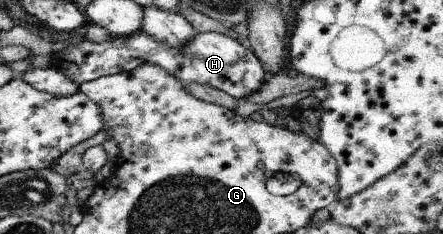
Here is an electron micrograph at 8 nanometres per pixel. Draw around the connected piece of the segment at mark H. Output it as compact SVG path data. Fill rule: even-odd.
M141 30L134 31L126 37L112 36L110 41L103 43L90 43L84 40L53 53L50 62L51 68L62 73L76 86L102 76L128 73L143 64L158 65L183 85L210 85L211 88L218 89L219 92L226 93L238 101L258 91L267 77L249 47L213 31L200 33L195 30L194 37L190 37L190 41L178 47L170 47L160 41L154 41L154 37L146 35Z

